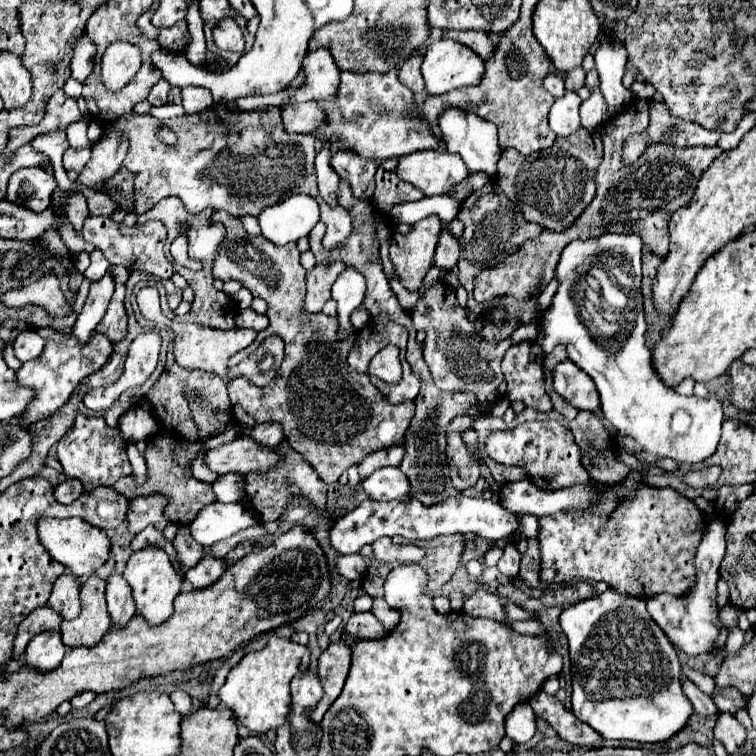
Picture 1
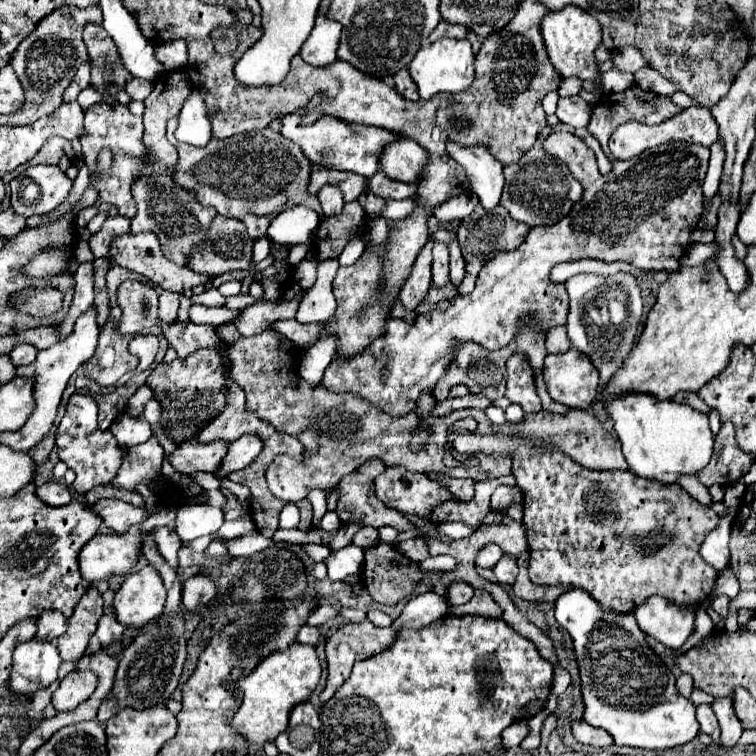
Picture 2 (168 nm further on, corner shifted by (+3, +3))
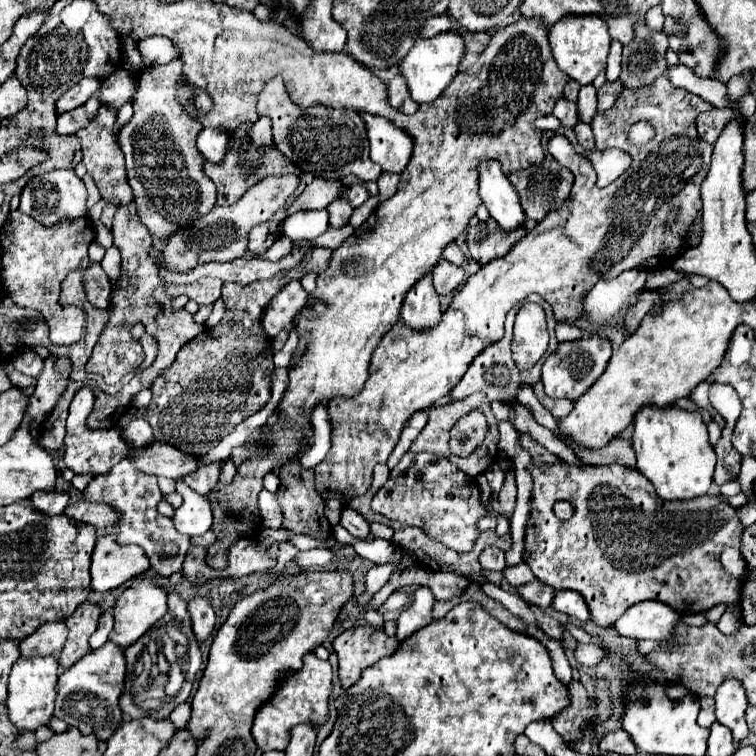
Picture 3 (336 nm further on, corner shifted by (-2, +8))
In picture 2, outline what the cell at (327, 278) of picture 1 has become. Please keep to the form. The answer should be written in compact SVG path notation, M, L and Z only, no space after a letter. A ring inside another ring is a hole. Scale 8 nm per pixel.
M302 294L290 302L282 302L282 298L278 298L274 302L254 302L252 306L244 308L232 320L232 324L238 328L238 332L242 336L254 336L254 334L262 332L264 328L270 328L270 324L276 320L294 318L300 298L302 298Z

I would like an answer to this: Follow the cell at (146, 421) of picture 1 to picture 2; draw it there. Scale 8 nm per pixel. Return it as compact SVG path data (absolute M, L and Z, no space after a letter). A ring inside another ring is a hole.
M122 414L112 426L110 426L112 434L116 436L118 444L122 448L130 448L130 446L138 446L142 442L146 442L152 436L150 424L146 420L136 420L128 414Z

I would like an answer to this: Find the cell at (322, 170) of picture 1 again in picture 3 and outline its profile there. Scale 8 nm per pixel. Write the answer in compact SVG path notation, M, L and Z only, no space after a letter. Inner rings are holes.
M339 197L331 205L327 205L327 211L329 211L329 225L331 227L343 227L343 225L349 223L353 207L351 207L351 203L347 199Z

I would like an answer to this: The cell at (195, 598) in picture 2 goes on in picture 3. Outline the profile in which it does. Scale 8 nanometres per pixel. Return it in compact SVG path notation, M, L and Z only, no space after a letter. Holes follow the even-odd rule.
M193 597L189 601L189 615L193 621L193 633L197 641L205 641L215 625L215 611L207 597Z

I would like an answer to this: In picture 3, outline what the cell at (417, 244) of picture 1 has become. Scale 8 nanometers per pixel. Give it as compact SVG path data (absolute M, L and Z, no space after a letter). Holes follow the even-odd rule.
M427 273L405 295L401 319L413 329L429 329L439 323L439 317L441 317L439 295L435 293L431 273Z

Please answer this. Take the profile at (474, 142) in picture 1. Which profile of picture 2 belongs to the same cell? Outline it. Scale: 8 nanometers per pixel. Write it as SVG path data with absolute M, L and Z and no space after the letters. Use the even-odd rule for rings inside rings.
M448 142L448 154L466 168L470 180L470 190L478 196L480 204L486 210L492 210L500 204L504 176L502 164L488 152L486 146L458 146Z

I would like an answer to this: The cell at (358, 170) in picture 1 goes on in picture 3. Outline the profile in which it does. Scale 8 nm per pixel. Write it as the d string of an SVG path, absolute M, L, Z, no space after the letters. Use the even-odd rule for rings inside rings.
M313 179L305 191L297 197L297 201L289 207L289 215L301 209L325 209L335 197L347 191L347 185L341 181L329 181L329 179Z

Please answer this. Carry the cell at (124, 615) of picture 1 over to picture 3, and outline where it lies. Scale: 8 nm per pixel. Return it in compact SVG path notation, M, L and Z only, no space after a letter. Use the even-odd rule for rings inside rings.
M107 641L95 653L85 655L71 669L61 673L57 683L55 715L63 719L69 727L77 727L83 733L95 733L101 741L107 741L117 725L123 721L123 713L117 701L123 693L126 669L124 650L113 641Z

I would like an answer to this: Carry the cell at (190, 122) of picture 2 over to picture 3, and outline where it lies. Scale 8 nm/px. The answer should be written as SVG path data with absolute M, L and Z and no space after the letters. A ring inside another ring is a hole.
M203 127L201 133L197 135L197 149L207 161L221 161L223 153L227 149L227 133L217 131L213 127Z

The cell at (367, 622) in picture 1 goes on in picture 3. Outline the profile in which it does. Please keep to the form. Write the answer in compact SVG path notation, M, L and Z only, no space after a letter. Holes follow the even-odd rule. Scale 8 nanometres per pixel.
M353 627L343 631L335 641L333 649L339 655L339 681L341 687L351 687L363 669L377 663L381 657L393 655L399 647L397 637L389 637L377 627Z

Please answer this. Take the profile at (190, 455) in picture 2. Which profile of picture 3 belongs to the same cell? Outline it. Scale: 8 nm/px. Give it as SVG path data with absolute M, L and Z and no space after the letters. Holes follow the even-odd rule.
M155 441L145 449L131 449L129 457L135 459L135 465L139 471L147 475L157 475L157 477L163 475L169 479L185 477L187 473L193 473L197 471L197 467L201 467L199 457L183 455L173 445L165 445L159 441Z

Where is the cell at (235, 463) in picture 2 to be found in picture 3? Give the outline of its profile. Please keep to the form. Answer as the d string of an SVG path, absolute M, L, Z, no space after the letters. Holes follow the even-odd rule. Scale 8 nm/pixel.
M215 461L215 463L201 465L195 473L189 473L187 477L183 477L183 481L193 491L197 491L199 495L207 495L217 485L217 479L221 475L221 465L223 465L223 461Z

